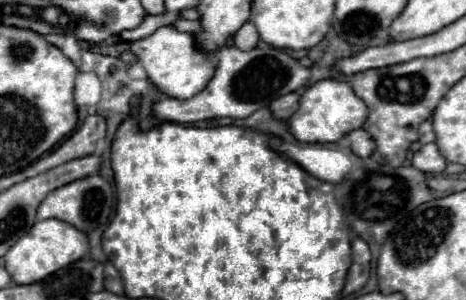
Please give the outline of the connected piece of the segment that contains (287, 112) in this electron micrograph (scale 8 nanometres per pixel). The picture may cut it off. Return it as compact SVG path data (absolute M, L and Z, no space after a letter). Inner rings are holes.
M291 92L291 94L285 94L283 98L277 98L275 102L271 102L269 110L277 120L287 120L297 110L297 104L299 104L299 94Z

